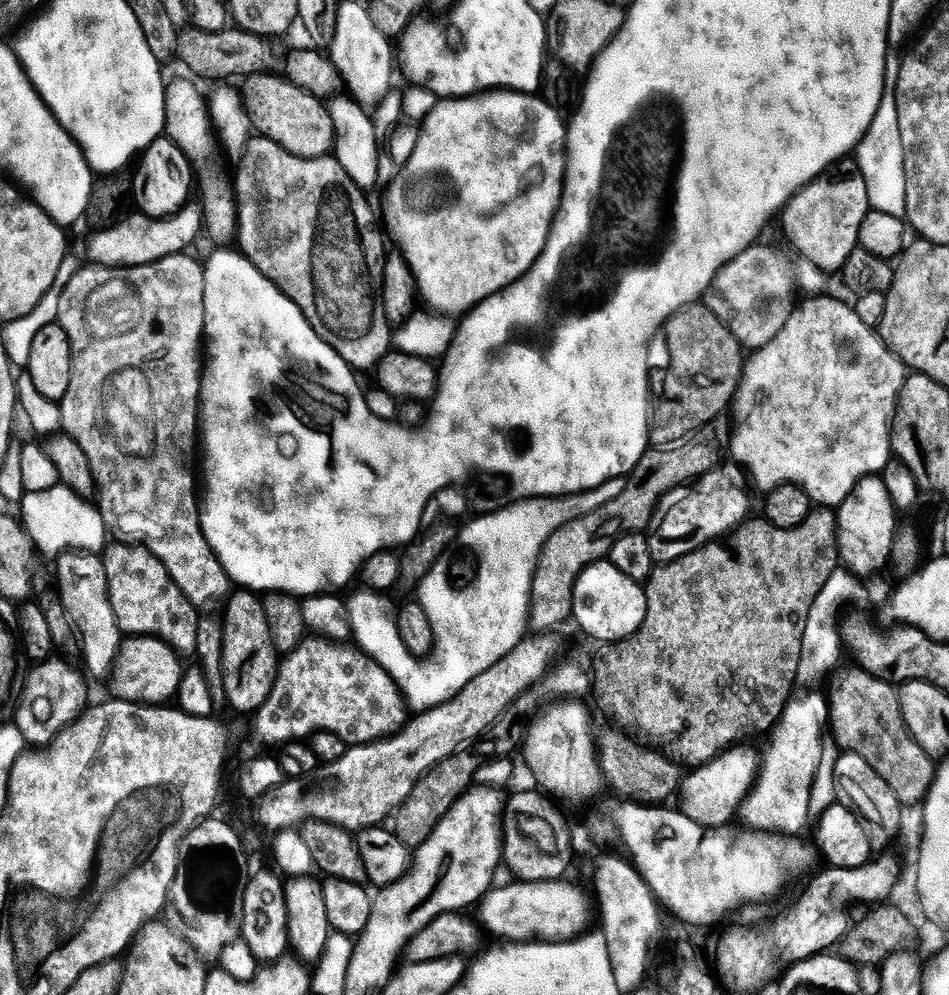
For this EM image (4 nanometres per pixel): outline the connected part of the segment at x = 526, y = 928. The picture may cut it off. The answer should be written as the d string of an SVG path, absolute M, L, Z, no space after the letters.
M569 881L511 882L488 893L481 903L483 927L509 943L568 943L587 931L590 908L585 894Z

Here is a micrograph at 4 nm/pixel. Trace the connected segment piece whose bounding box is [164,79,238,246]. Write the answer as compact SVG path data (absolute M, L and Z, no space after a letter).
M176 80L164 89L166 94L166 129L167 139L173 140L186 154L188 163L194 166L198 177L198 196L204 199L202 213L204 215L204 232L216 243L216 246L228 246L237 239L238 221L236 219L236 198L233 185L216 169L212 159L216 156L217 133L214 131L214 121L210 115L210 104L194 85L193 81Z

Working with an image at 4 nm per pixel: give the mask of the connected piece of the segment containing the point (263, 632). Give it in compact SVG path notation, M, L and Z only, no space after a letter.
M236 590L226 601L224 616L224 678L228 704L254 714L272 692L278 671L278 653L266 622L263 599L251 590Z

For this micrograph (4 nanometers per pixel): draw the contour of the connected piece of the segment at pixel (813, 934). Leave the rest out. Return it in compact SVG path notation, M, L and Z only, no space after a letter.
M890 852L883 853L873 862L860 868L826 868L810 884L810 888L798 900L792 912L788 913L778 928L777 945L780 949L781 961L786 964L805 961L809 957L833 949L847 934L850 921L840 910L850 905L860 896L873 896L876 902L889 899L900 883L901 861Z

